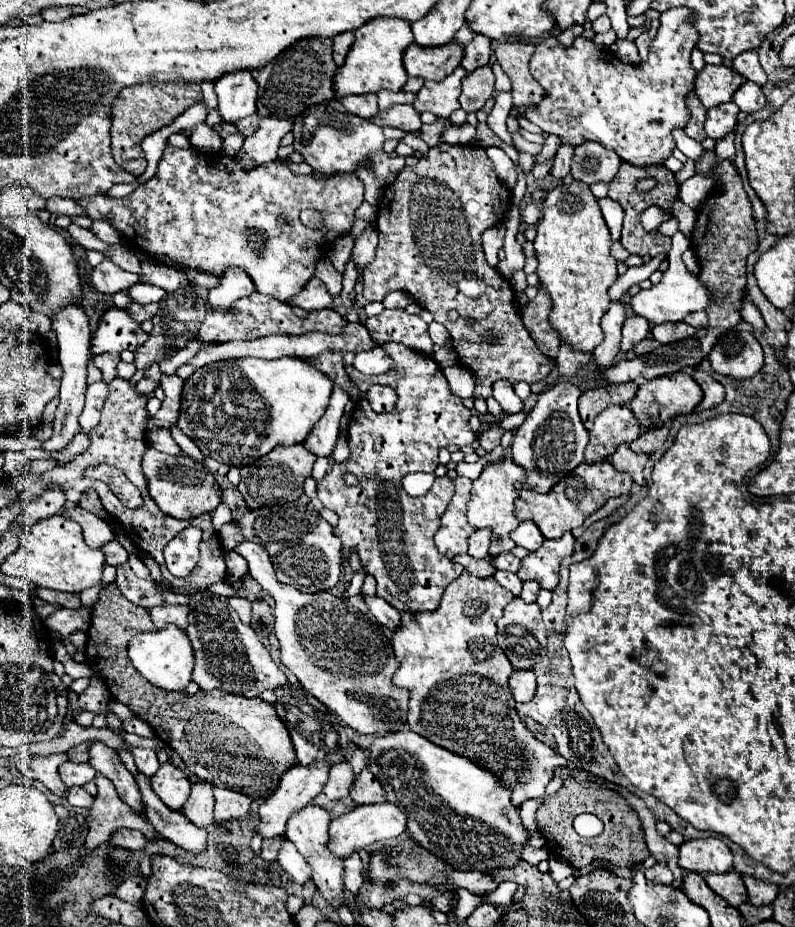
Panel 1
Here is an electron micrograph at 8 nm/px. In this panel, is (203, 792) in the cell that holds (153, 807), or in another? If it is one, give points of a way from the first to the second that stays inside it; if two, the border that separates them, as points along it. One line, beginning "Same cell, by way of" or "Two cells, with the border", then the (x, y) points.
Two cells, with the border (182, 811), (182, 815), (185, 816), (185, 818), (189, 820), (191, 824), (194, 824), (198, 829), (206, 829)

